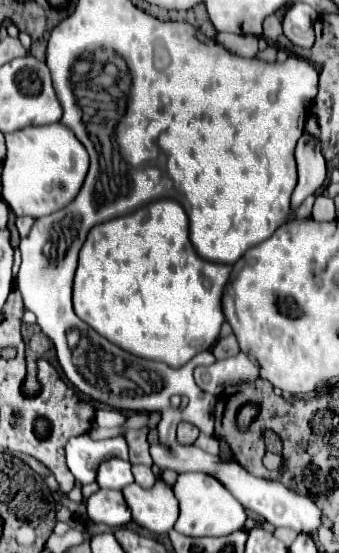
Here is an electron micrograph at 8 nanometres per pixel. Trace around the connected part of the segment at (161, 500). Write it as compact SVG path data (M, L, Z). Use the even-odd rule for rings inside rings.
M158 480L150 490L132 482L122 488L122 494L136 524L156 534L166 534L172 530L178 518L178 502L172 488L162 480Z

